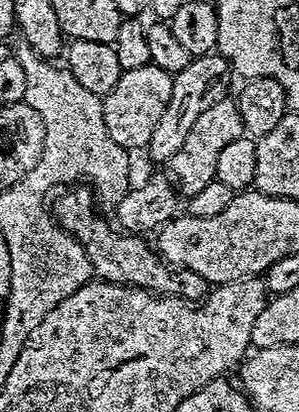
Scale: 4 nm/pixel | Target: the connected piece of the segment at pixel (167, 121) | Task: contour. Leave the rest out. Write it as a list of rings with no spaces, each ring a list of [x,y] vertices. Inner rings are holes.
[[[213,51],[205,57],[192,58],[190,64],[173,76],[170,103],[166,103],[166,111],[162,114],[154,135],[150,135],[146,153],[160,163],[166,163],[171,157],[178,155],[178,151],[182,151],[182,143],[186,143],[186,135],[190,135],[190,127],[198,123],[198,115],[202,115],[206,107],[226,96],[231,81],[234,81],[234,74],[228,61],[219,52]]]

